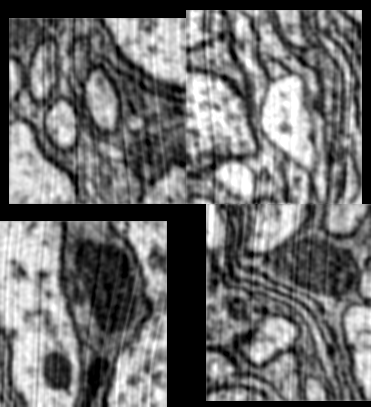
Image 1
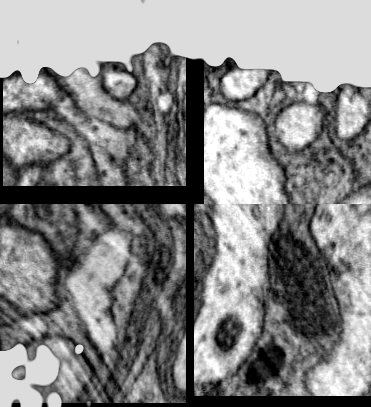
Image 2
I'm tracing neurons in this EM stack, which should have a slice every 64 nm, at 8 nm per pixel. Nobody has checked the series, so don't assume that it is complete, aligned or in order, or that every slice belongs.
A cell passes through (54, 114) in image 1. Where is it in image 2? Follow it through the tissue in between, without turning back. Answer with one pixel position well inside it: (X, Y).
(299, 126)

